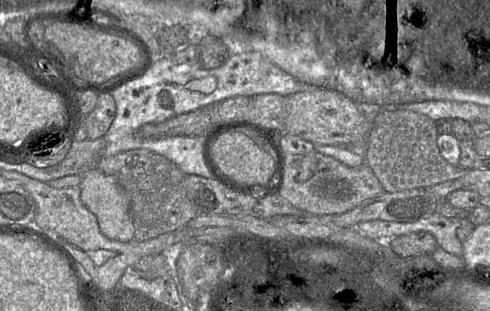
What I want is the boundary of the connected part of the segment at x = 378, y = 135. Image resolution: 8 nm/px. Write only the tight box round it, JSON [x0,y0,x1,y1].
[365,110,469,192]

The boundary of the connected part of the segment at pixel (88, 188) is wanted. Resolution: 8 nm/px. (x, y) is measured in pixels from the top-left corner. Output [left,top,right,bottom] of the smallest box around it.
[80,167,134,242]

